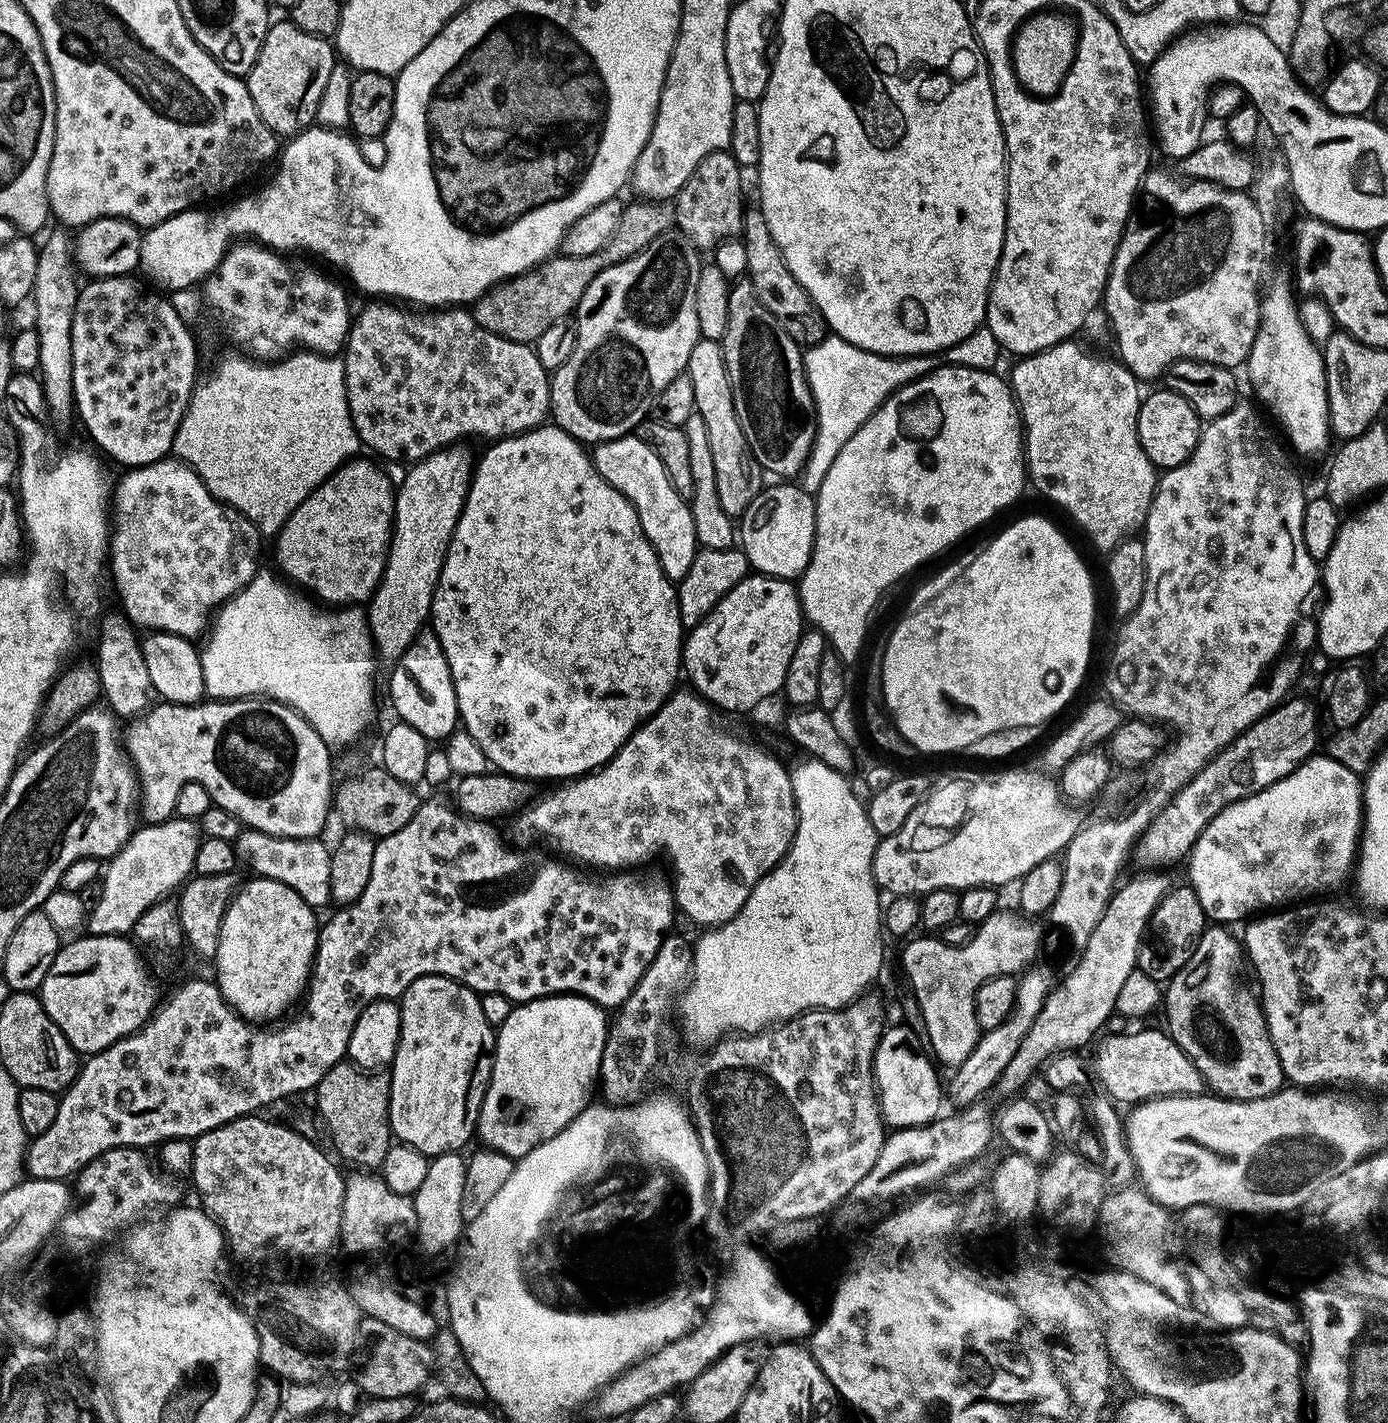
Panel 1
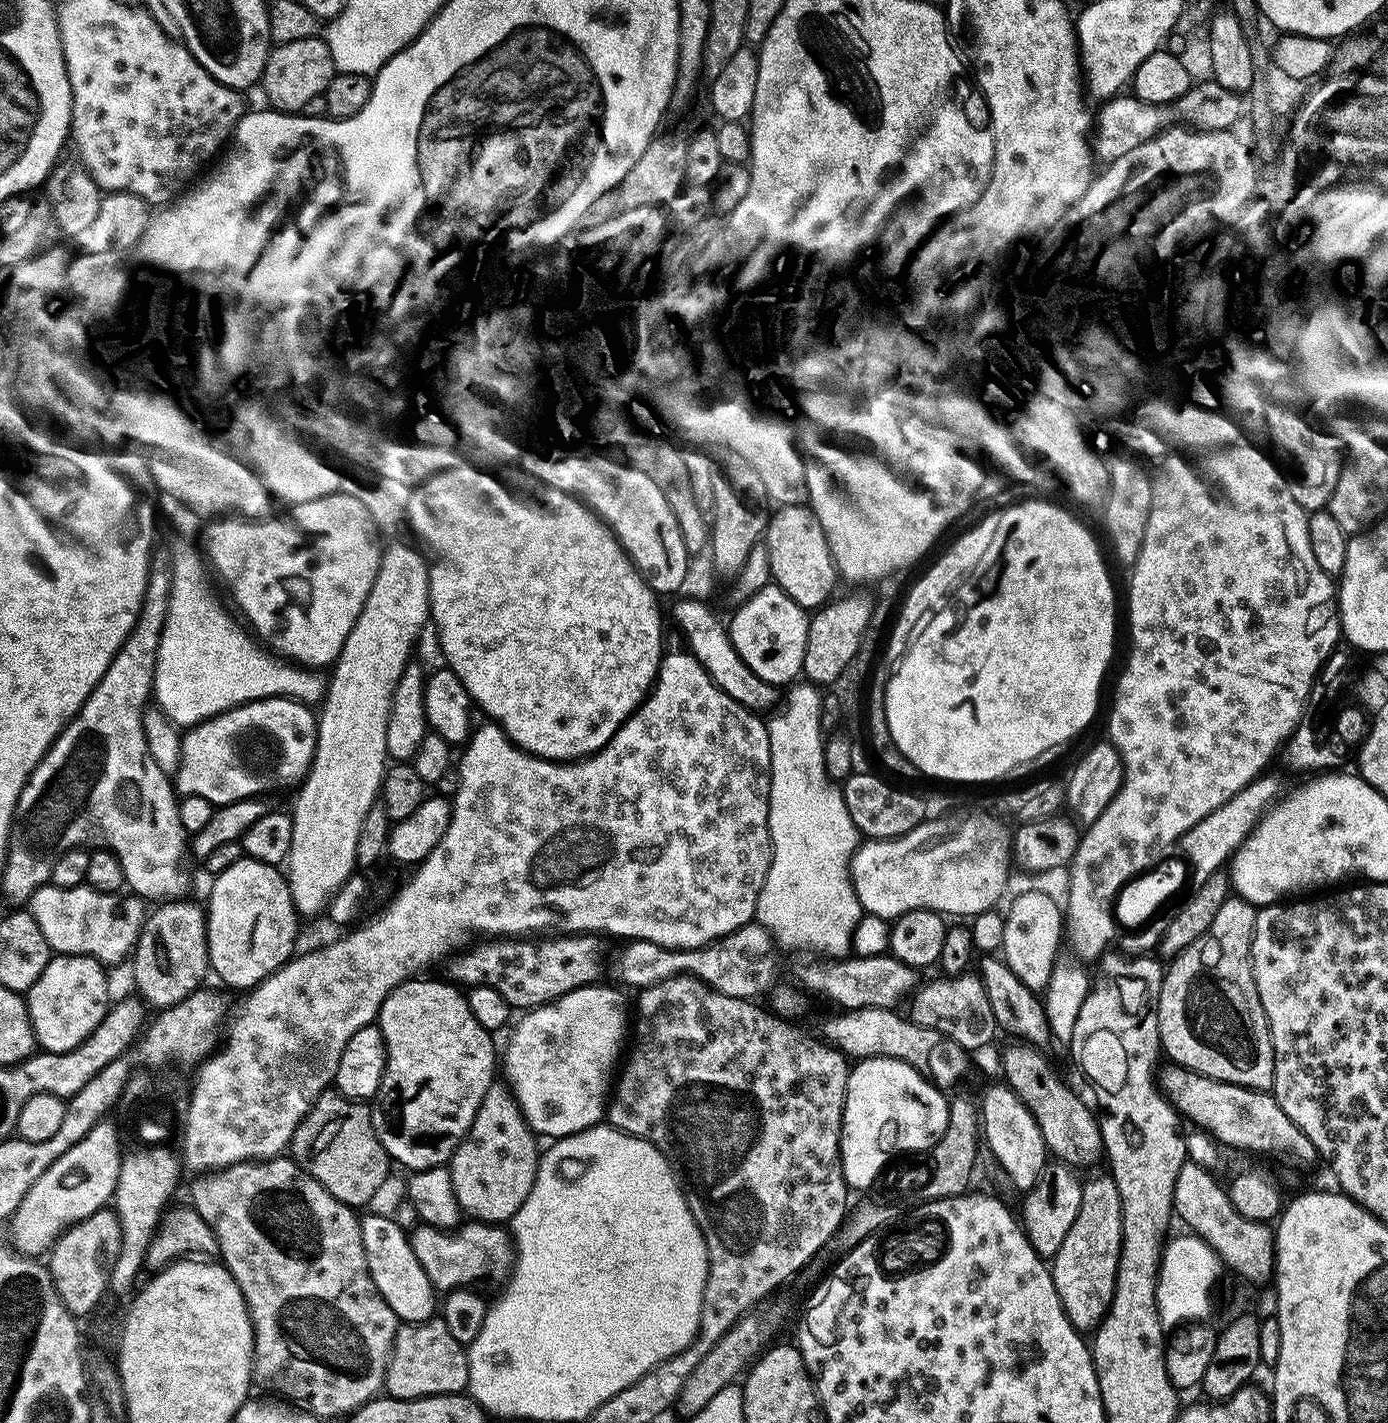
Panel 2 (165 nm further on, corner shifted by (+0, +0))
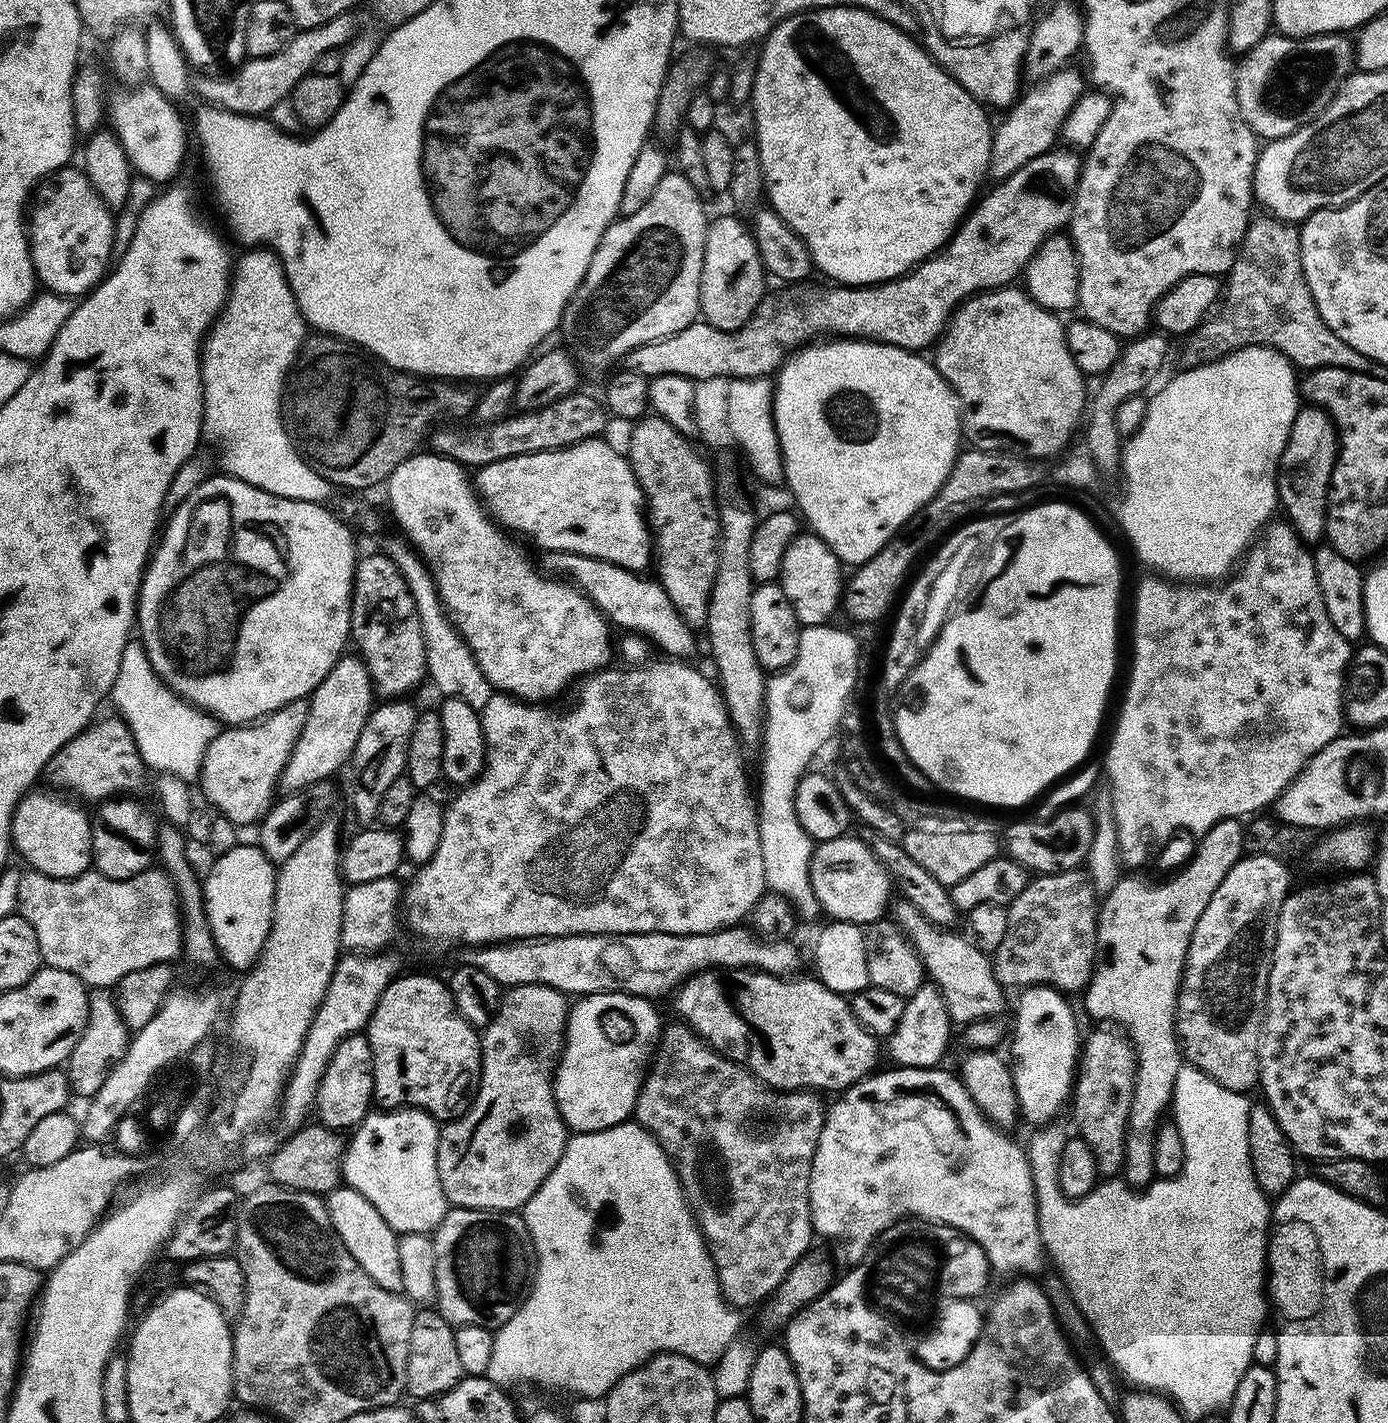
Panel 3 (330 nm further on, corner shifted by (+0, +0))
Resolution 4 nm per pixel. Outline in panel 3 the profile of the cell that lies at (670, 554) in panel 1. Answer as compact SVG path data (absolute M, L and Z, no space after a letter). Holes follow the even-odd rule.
M604 438L583 440L569 448L518 454L514 458L502 458L502 462L490 462L475 473L474 487L488 509L488 515L501 528L512 534L525 532L544 552L566 551L602 559L639 574L645 571L643 568L647 564L649 567L653 563L652 529L638 478L627 455L621 449L619 452L611 448Z

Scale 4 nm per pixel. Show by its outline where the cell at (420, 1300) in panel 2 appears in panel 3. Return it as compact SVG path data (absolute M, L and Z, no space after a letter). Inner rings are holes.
M347 1186L327 1193L326 1203L330 1222L338 1238L342 1238L346 1250L350 1250L354 1262L358 1262L358 1266L362 1266L362 1270L366 1270L366 1274L370 1274L370 1278L382 1286L382 1290L403 1293L402 1261L398 1259L400 1236L386 1222L386 1218L382 1218L382 1214L378 1214L378 1210L374 1210L374 1206L370 1206L370 1202L358 1194L358 1190Z

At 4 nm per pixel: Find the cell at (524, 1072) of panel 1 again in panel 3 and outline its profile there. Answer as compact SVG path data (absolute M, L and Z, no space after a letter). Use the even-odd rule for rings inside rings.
M603 992L602 994L590 994L581 996L569 1007L568 1023L564 1025L564 1046L560 1049L560 1058L556 1061L556 1070L552 1077L552 1089L558 1110L562 1114L565 1124L573 1133L577 1132L597 1132L613 1128L625 1123L636 1111L636 1099L640 1093L640 1087L644 1081L644 1074L650 1067L650 1061L655 1053L656 1045L660 1039L662 1023L660 1016L656 1013L656 1008L651 999L647 996L631 996L625 992Z

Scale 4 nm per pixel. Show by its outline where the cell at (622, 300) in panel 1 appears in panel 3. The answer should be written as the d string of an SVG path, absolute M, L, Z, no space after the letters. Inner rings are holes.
M670 170L667 172L662 178L662 182L658 182L658 190L654 190L654 194L650 197L650 202L646 202L646 206L642 206L642 210L638 210L638 214L634 214L633 216L626 216L623 218L617 218L613 220L612 225L608 227L605 232L602 234L602 238L598 242L598 246L594 250L594 254L590 258L590 266L586 270L586 274L582 278L582 282L577 286L576 292L572 295L572 299L569 300L566 307L564 307L564 318L560 322L559 331L561 333L564 332L564 344L563 347L567 349L570 353L573 360L576 361L577 365L581 369L584 368L608 368L611 369L613 366L611 364L616 364L623 361L627 358L631 352L638 346L642 346L643 344L649 344L650 342L654 342L655 340L661 340L662 338L666 338L667 336L672 336L675 332L681 332L686 326L690 326L697 319L699 310L700 310L700 275L702 274L702 258L704 257L704 247L706 246L706 230L708 229L709 217L707 215L704 216L704 201L702 196L696 192L694 186L687 181L687 178L683 176L683 174L679 170Z

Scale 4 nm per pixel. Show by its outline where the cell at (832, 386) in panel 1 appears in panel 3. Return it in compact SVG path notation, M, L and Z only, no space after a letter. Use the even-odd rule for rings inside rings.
M768 378L750 380L733 379L729 386L729 426L733 432L735 447L744 451L752 472L764 484L780 484L784 479L784 463L772 417L774 384Z

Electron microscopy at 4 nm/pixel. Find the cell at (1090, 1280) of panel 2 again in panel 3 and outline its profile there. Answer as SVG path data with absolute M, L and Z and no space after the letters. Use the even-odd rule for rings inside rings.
M1096 1026L1089 1036L1085 1035L1082 1047L1078 1052L1078 1067L1074 1072L1074 1087L1070 1097L1070 1109L1076 1119L1075 1131L1090 1146L1094 1154L1097 1173L1104 1178L1116 1178L1124 1171L1124 1146L1128 1133L1128 1115L1132 1091L1136 1085L1136 1051L1132 1049L1132 1041L1123 1031L1112 1026Z

